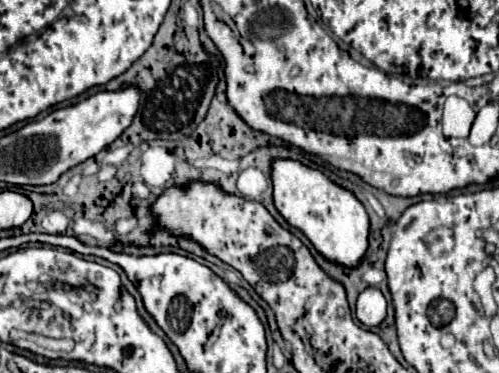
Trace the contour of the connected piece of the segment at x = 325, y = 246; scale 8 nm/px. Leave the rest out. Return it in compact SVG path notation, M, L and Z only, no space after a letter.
M297 160L273 162L273 188L275 208L279 214L291 226L299 228L325 258L347 268L359 266L369 246L369 216L351 192L333 184L323 172L307 168Z

